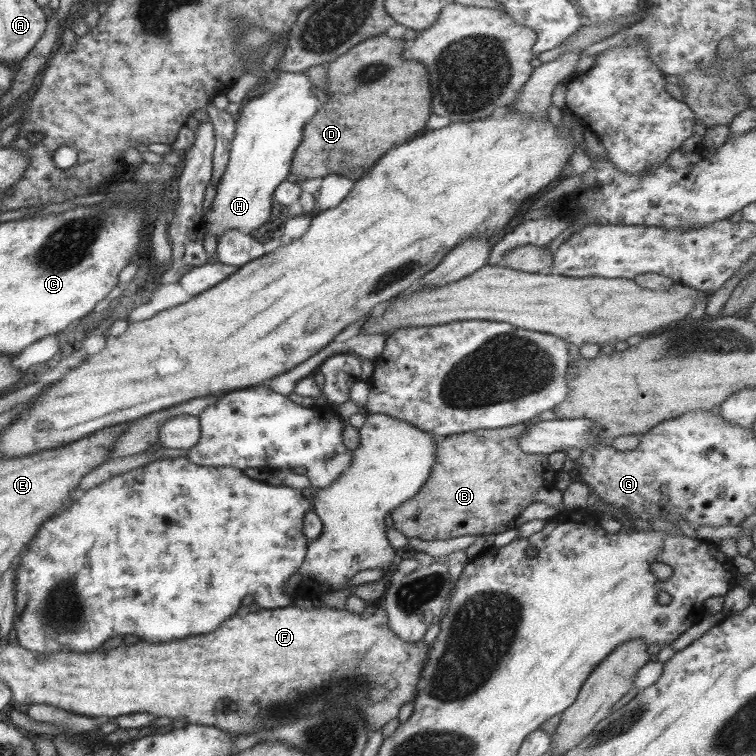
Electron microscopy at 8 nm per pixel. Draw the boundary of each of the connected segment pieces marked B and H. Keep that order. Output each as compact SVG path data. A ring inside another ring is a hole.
M519 423L500 429L479 429L437 438L431 474L413 498L392 508L390 515L393 528L407 539L419 540L445 540L465 535L475 538L497 535L513 528L513 519L534 501L535 491L541 487L553 488L558 474L549 466L547 454L527 454L519 450L519 437L523 433L527 433L527 426Z
M275 72L275 75L278 77L275 80L275 86L260 96L248 98L234 116L236 122L228 163L219 179L213 203L203 217L207 236L213 236L215 240L229 228L235 231L249 232L259 228L269 218L272 197L277 184L290 178L291 161L295 149L302 139L302 127L314 116L320 106L311 92L312 84L304 73Z

